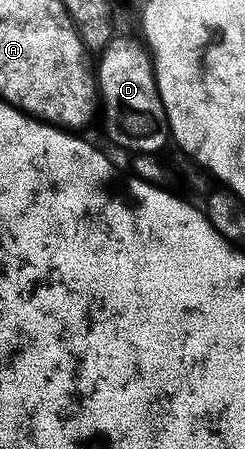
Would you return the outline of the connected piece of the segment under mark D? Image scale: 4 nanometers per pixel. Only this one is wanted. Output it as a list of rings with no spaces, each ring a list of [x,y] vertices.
[[[118,34],[100,52],[95,63],[99,101],[103,106],[103,115],[109,124],[105,131],[109,139],[118,148],[130,153],[161,153],[165,142],[170,142],[169,122],[159,97],[157,78],[153,72],[153,57],[149,48],[140,38],[128,39]]]

